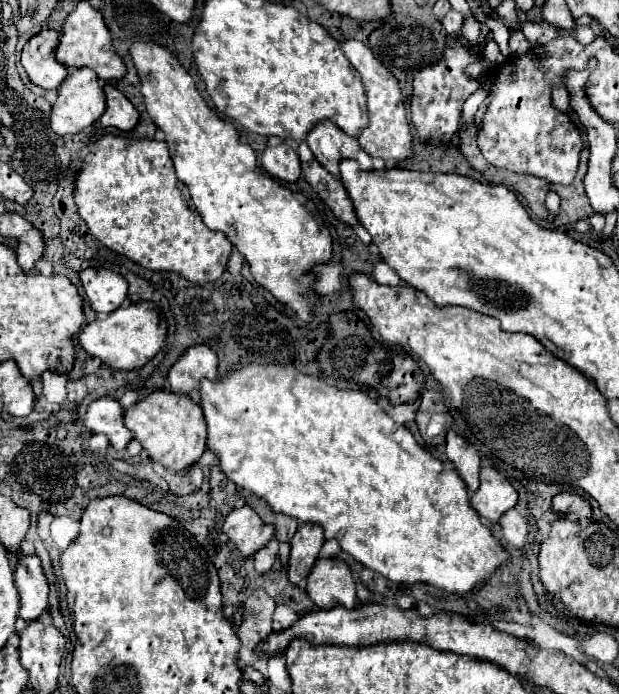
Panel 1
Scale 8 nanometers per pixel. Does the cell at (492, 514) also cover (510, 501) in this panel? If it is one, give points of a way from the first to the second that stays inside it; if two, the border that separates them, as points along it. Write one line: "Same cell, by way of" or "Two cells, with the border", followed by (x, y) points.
Same cell, by way of (490, 508)

